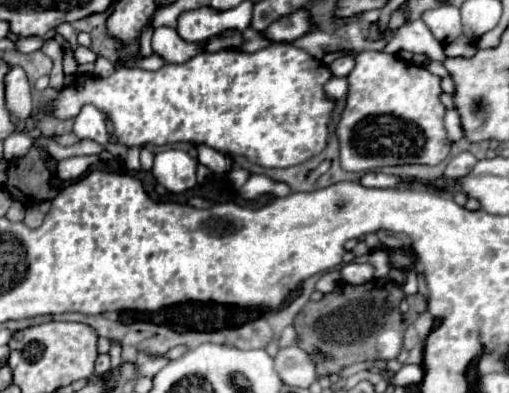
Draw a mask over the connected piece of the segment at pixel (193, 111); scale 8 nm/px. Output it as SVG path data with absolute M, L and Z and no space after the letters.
M271 43L255 53L199 53L179 65L167 63L159 71L117 69L105 79L77 75L71 85L59 91L59 97L53 103L41 105L37 111L47 117L75 119L81 107L91 103L111 119L117 141L127 147L173 145L183 141L193 145L209 145L229 155L243 155L261 167L291 167L321 153L327 145L327 123L335 107L335 103L323 95L323 85L329 79L329 69L321 63L319 71L319 61L307 51L285 43Z

